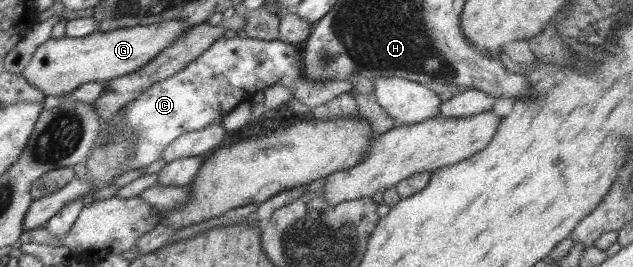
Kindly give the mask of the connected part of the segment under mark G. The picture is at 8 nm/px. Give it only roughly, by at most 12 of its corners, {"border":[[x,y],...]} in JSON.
{"border":[[178,17],[50,37],[20,73],[45,97],[139,70]]}

